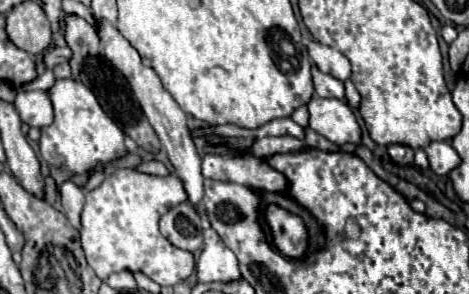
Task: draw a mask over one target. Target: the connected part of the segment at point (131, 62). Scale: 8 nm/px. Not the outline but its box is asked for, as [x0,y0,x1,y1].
[97,20,205,208]

